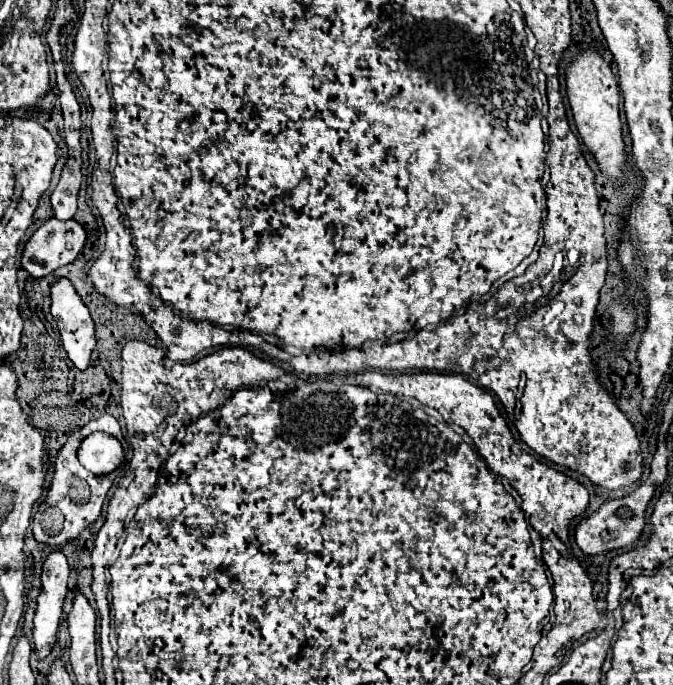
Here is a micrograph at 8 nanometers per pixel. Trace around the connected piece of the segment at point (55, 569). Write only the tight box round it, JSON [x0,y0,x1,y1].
[33,552,69,660]

